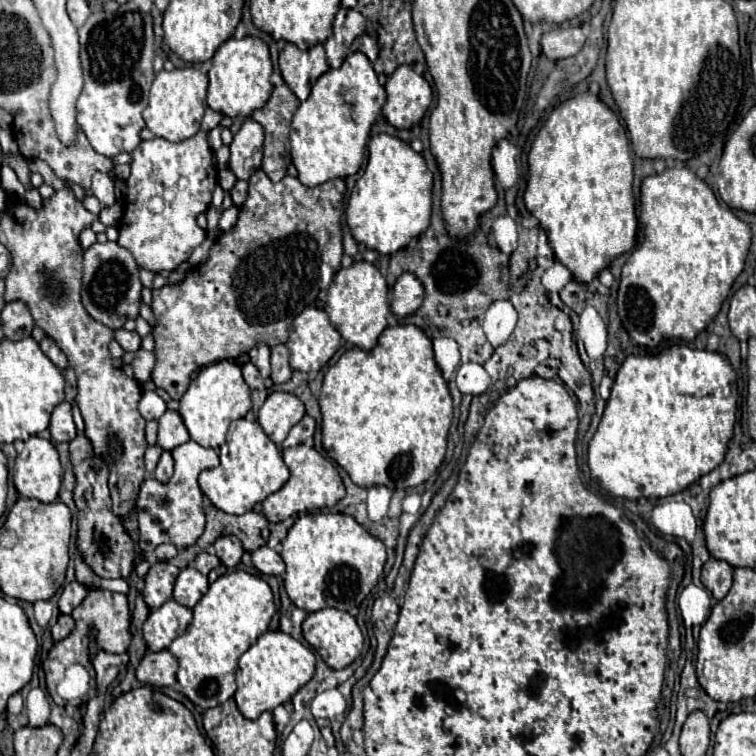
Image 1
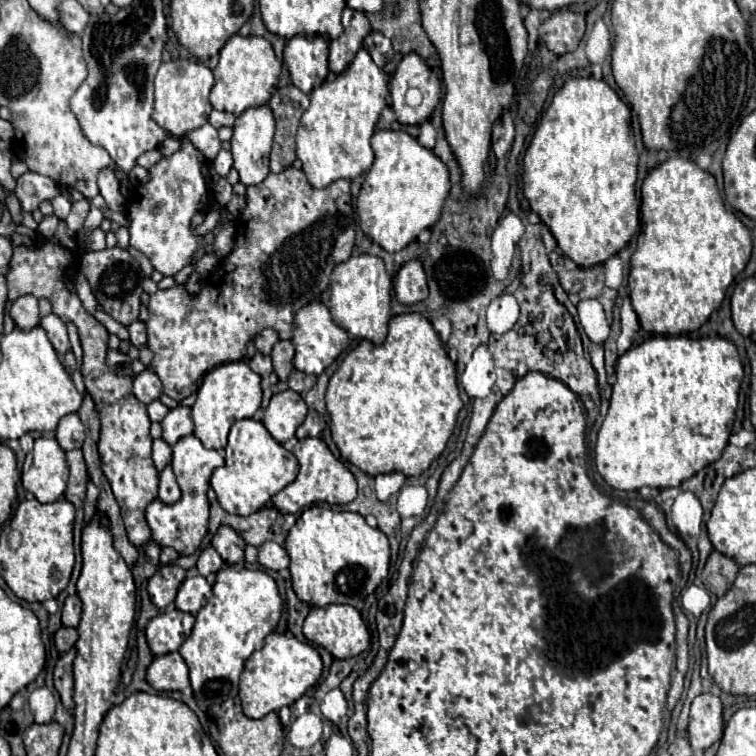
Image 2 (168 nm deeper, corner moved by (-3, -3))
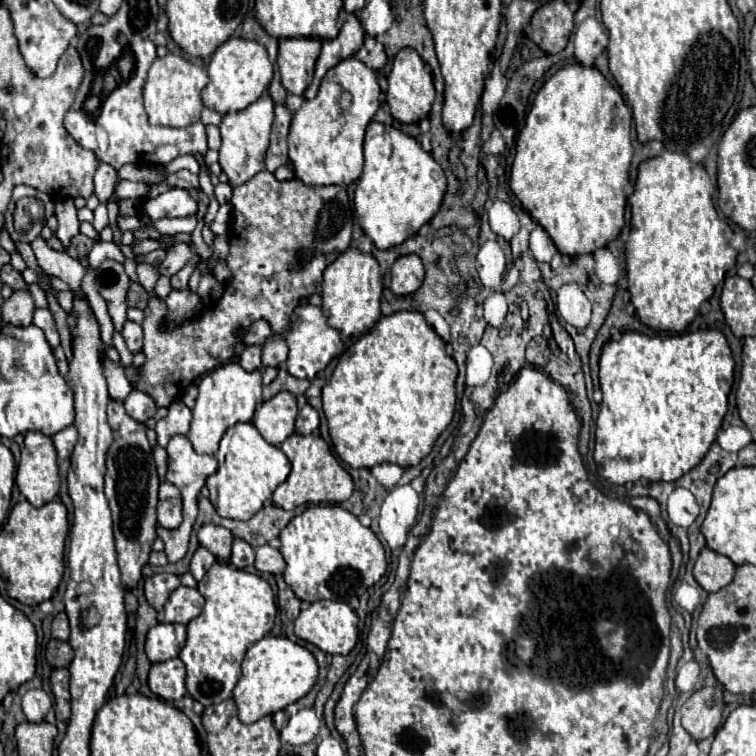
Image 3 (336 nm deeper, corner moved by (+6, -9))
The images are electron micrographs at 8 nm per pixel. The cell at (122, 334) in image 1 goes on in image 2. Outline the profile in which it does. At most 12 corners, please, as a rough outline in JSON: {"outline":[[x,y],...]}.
{"outline":[[143,321],[129,325],[131,343],[143,347],[147,343],[147,327]]}

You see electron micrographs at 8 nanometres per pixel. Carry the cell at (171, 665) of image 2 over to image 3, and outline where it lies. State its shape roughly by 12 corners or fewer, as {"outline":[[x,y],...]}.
{"outline":[[154,663],[148,687],[166,701],[186,695],[184,663]]}

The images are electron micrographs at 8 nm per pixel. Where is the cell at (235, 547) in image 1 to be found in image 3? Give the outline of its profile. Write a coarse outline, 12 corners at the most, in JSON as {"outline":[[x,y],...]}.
{"outline":[[204,525],[198,541],[216,559],[230,561],[234,535]]}

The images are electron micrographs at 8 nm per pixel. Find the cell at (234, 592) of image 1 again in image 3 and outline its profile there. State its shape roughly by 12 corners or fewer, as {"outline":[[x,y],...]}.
{"outline":[[214,563],[180,659],[204,707],[232,697],[270,633],[270,585]]}

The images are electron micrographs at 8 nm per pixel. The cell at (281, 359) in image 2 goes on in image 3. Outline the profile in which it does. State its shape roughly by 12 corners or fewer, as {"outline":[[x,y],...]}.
{"outline":[[270,335],[262,347],[262,365],[280,367],[288,345],[280,335]]}

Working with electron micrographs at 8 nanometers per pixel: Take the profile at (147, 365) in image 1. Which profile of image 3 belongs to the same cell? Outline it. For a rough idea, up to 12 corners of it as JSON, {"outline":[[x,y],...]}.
{"outline":[[134,391],[124,399],[126,413],[142,423],[156,413],[148,393]]}

